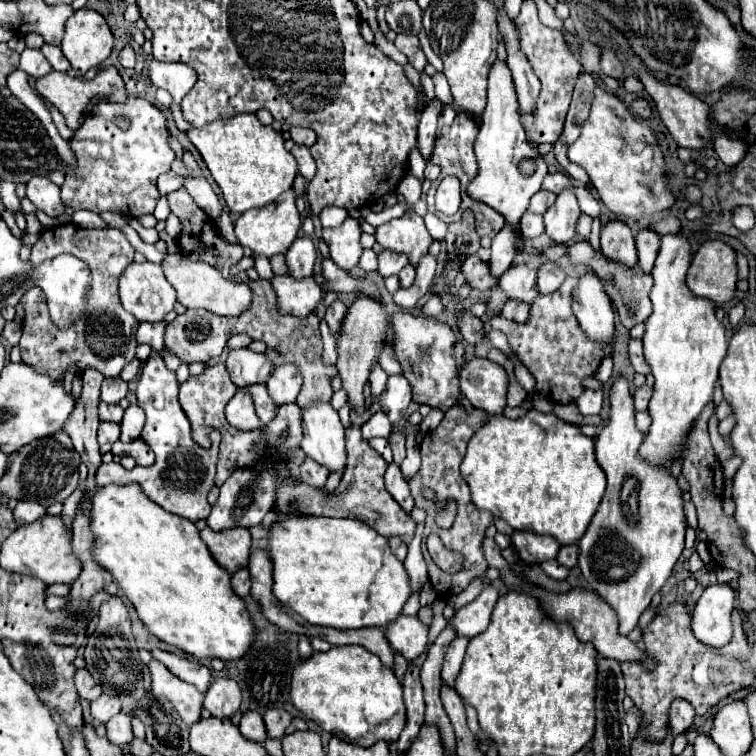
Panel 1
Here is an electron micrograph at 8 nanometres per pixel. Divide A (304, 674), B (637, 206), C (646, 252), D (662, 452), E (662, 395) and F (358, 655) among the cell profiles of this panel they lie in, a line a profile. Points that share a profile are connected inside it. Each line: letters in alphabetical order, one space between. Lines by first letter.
A F
B
C
D E

